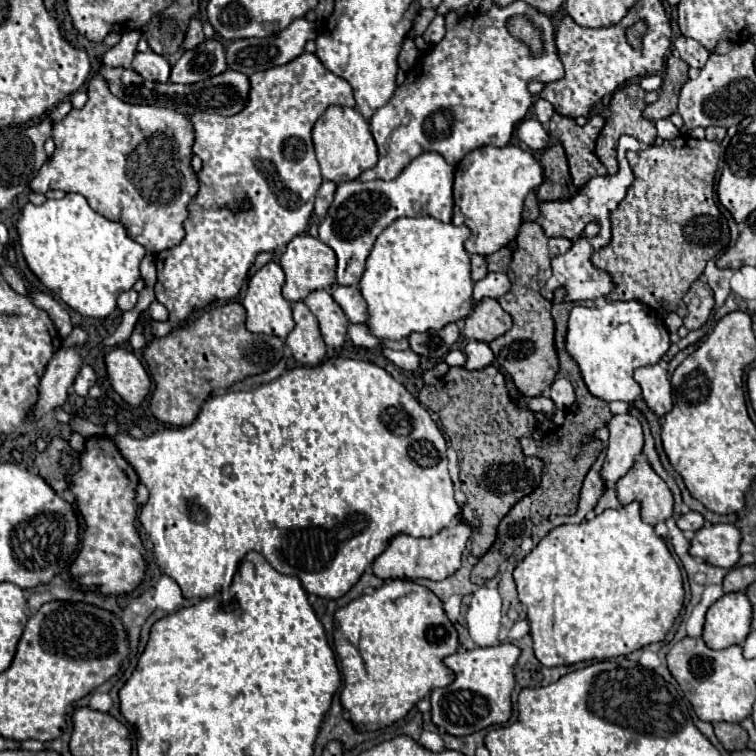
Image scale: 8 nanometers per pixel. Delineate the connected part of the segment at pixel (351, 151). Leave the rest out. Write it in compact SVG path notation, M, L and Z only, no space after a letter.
M340 105L328 107L326 113L316 121L312 137L324 181L332 181L338 185L344 181L358 179L362 171L378 163L378 151L368 121L354 107L340 107Z

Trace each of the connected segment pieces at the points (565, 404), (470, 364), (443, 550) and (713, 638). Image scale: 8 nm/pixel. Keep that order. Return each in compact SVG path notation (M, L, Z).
M558 375L556 381L550 387L550 399L554 401L554 405L558 409L568 409L574 403L574 399L576 399L574 389L572 389L572 383L566 377Z
M468 341L466 347L464 347L464 353L468 357L466 369L482 369L482 367L488 367L494 361L494 353L482 341Z
M454 523L446 529L442 529L440 533L436 533L434 537L426 537L426 539L416 539L410 535L396 535L388 543L386 551L376 557L372 571L380 579L432 579L432 581L440 581L440 579L446 579L460 569L460 565L462 565L460 559L462 559L462 553L466 549L468 539L470 539L470 527L466 523Z
M726 593L706 613L702 639L710 649L742 645L750 633L752 605L744 593Z

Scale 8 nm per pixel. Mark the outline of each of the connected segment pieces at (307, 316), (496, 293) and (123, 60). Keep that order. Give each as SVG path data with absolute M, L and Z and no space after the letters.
M294 303L296 327L288 333L286 345L292 349L292 357L302 365L318 365L326 357L326 343L322 341L318 321L312 311L302 303Z
M488 273L482 281L474 285L474 301L480 301L484 297L500 299L508 289L510 289L510 281L504 273Z
M138 31L124 33L122 41L116 47L108 49L108 53L104 55L102 63L108 65L108 67L130 67L140 37L142 37L142 33L138 33Z

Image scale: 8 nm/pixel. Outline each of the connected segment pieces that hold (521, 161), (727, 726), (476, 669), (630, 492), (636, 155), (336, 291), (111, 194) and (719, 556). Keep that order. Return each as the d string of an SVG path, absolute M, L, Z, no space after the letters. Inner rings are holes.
M518 145L506 147L480 147L468 153L456 165L454 179L454 225L468 225L472 235L466 241L468 253L492 255L494 251L508 245L520 229L522 209L528 191L542 185L542 165L532 157L530 151Z
M714 723L714 731L716 731L716 737L718 741L728 749L728 751L734 751L734 749L746 749L746 743L748 743L748 733L746 729L742 729L740 723ZM732 737L738 737L738 747L734 747L730 743Z
M500 643L496 647L476 647L472 651L454 653L444 663L456 673L456 681L444 689L434 689L432 721L450 735L472 735L490 725L506 723L512 715L510 693L514 689L514 665L520 657L520 647L514 643Z
M638 457L632 469L618 479L616 495L622 505L640 501L642 519L648 525L666 521L674 513L674 497L646 457Z
M688 135L628 153L634 183L628 187L628 193L618 209L610 213L610 243L592 255L592 263L598 269L608 271L616 283L616 289L606 297L606 301L640 301L658 313L662 311L662 303L668 303L668 311L674 311L680 317L688 313L682 301L684 293L704 273L706 263L722 253L730 243L728 221L714 203L714 175L718 169L718 155L720 145L716 141L694 139Z
M334 285L332 297L334 297L336 303L344 309L346 317L350 319L350 323L360 323L360 325L364 325L364 323L368 321L366 301L364 301L364 297L362 297L362 293L360 293L358 287Z
M96 75L88 85L88 103L56 123L52 139L56 153L30 183L32 191L62 189L84 195L96 213L122 223L148 255L182 241L188 205L198 195L198 177L192 171L194 127L188 115L154 105L124 103L110 93L102 75Z
M718 523L718 525L704 525L700 531L696 531L690 555L702 557L706 563L732 569L740 559L740 529L730 523Z

